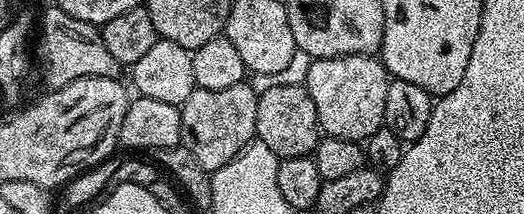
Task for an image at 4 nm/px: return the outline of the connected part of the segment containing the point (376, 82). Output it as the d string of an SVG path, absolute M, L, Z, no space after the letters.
M347 55L312 59L303 85L317 108L320 129L329 136L365 142L383 123L389 74L373 56Z

